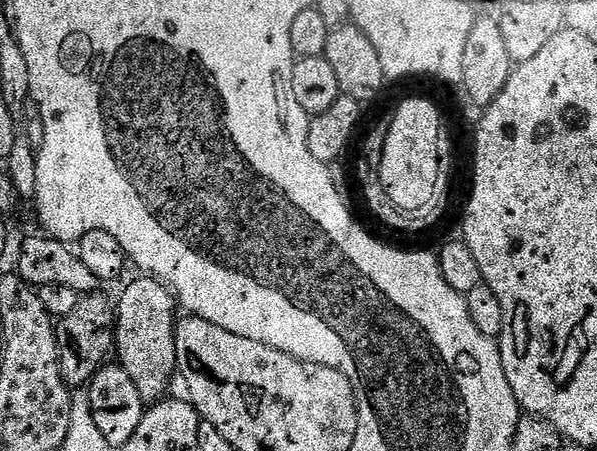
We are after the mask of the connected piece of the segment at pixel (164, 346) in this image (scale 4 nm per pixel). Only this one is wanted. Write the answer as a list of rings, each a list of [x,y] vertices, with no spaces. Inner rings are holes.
[[[137,277],[121,291],[121,300],[115,303],[115,359],[135,381],[139,397],[152,405],[166,398],[169,382],[175,379],[177,354],[175,353],[175,320],[179,304],[174,292],[159,279]]]

